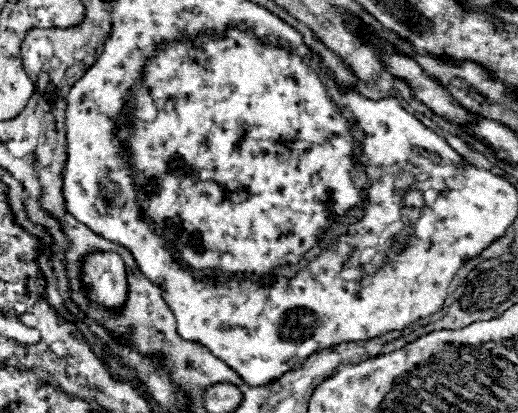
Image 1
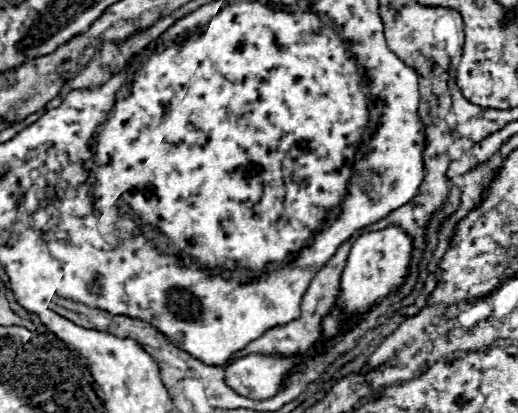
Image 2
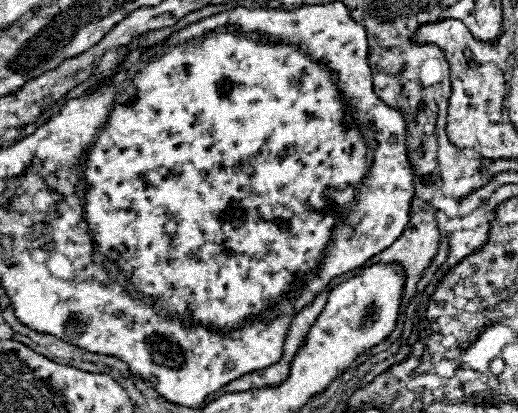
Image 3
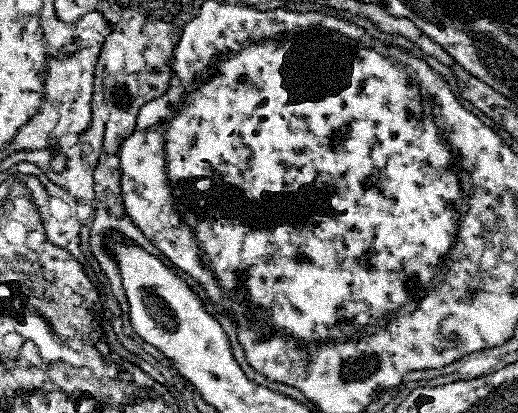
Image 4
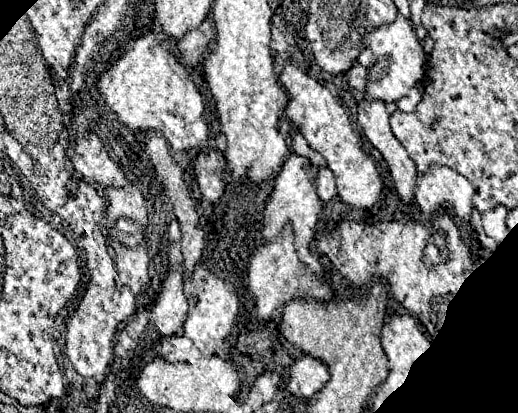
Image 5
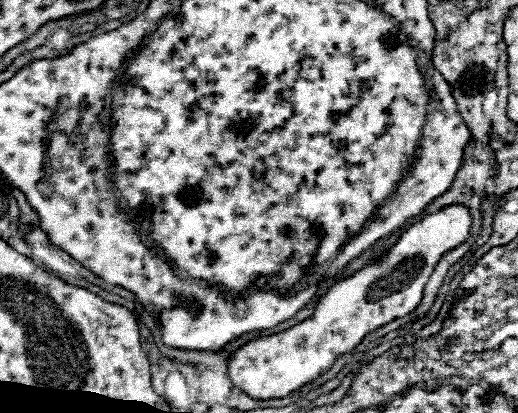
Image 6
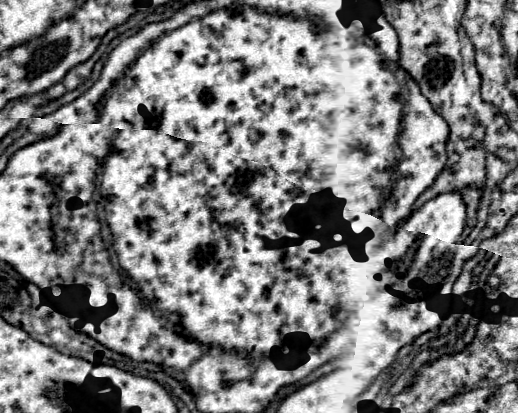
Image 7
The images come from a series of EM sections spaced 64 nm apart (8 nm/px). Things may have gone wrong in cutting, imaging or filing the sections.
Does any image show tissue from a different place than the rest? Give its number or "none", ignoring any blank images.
5

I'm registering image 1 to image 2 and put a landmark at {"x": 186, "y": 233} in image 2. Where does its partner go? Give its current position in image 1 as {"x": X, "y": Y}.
{"x": 292, "y": 256}

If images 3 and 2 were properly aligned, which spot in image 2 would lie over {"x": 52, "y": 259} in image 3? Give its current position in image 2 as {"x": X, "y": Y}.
{"x": 54, "y": 246}

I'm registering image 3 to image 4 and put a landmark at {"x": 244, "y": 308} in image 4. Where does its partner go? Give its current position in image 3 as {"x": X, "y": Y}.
{"x": 287, "y": 306}

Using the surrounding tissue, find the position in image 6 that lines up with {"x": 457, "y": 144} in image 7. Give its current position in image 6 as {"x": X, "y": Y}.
{"x": 480, "y": 152}

